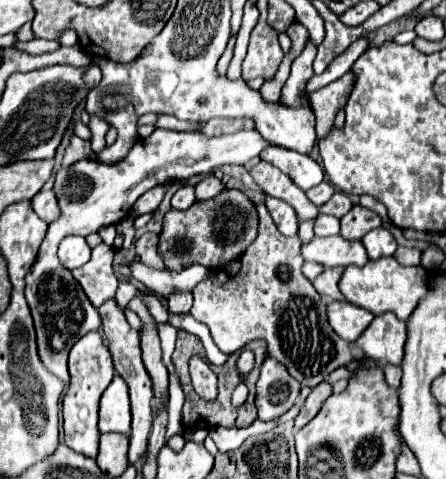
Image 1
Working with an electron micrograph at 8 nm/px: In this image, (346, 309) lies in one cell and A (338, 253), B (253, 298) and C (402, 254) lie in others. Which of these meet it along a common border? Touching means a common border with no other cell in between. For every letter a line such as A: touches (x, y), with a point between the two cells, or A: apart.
A: apart
B: touches (332, 329)
C: apart

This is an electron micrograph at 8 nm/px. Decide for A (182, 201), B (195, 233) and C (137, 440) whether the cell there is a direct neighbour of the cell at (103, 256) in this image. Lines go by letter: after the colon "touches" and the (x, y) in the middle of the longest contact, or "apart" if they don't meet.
A: apart
B: apart
C: touches (106, 301)

